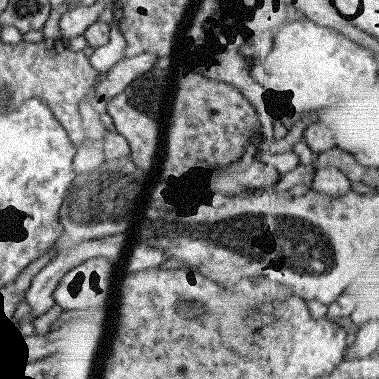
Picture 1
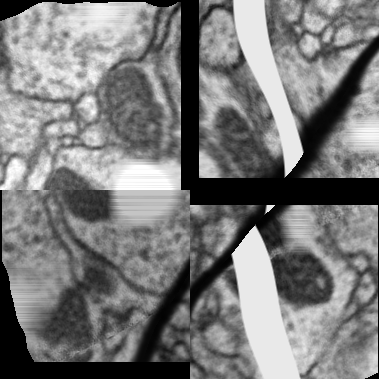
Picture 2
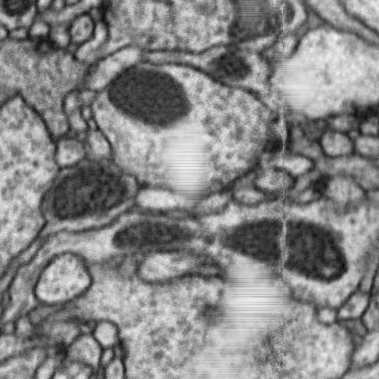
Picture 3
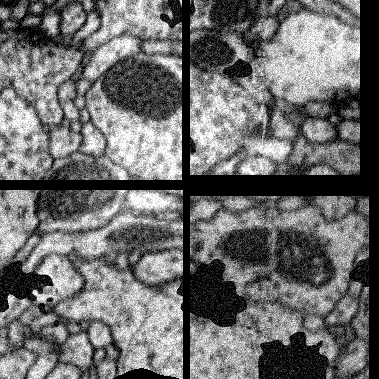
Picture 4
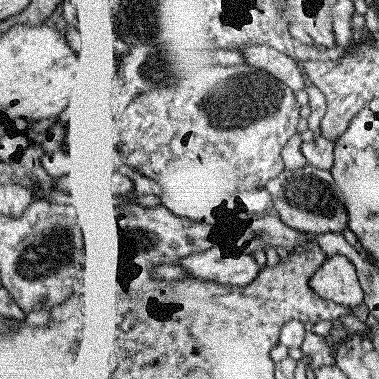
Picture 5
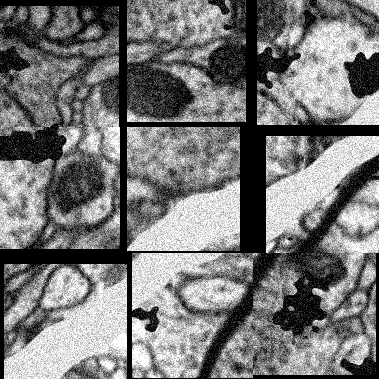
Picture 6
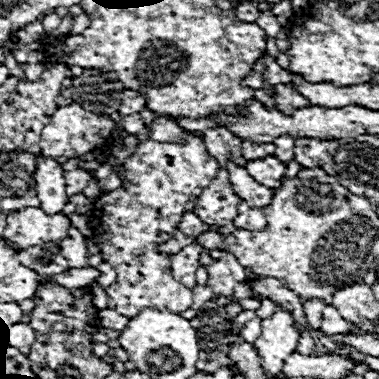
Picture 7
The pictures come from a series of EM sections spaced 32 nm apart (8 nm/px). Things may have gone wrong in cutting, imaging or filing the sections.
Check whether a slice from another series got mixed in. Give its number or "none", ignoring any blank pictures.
7

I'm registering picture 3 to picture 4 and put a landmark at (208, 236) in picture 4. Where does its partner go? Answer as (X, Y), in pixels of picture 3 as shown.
(219, 230)

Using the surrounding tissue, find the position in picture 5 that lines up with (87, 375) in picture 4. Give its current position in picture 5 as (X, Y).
(306, 375)

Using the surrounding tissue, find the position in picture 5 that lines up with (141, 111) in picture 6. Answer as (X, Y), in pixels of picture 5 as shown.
(242, 125)

